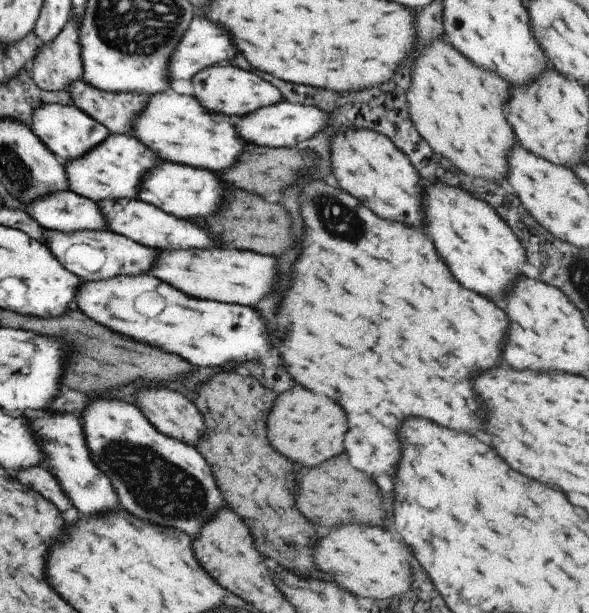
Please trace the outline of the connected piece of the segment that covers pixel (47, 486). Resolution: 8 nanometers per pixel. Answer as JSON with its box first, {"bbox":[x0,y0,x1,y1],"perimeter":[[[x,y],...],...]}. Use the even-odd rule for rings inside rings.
{"bbox":[16,466,80,526],"perimeter":[[[34,466],[34,468],[30,468],[30,470],[24,470],[22,474],[18,472],[16,478],[22,480],[24,486],[40,492],[46,500],[54,502],[54,506],[60,510],[60,514],[62,514],[62,518],[66,520],[66,524],[70,524],[70,526],[76,524],[80,512],[74,508],[74,504],[70,502],[70,498],[68,498],[68,496],[64,494],[64,490],[58,486],[58,480],[56,480],[48,470],[40,468],[40,466]]]}

